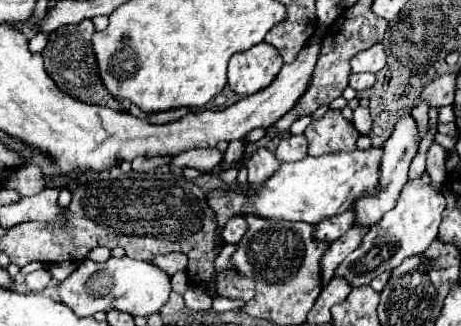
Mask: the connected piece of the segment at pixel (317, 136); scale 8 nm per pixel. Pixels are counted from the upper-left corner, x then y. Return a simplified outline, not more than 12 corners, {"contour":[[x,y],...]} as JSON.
{"contour":[[329,109],[303,135],[313,157],[353,151],[359,131]]}

